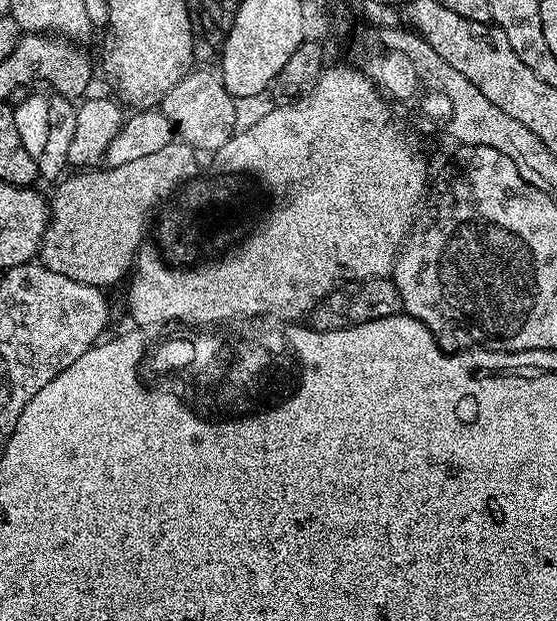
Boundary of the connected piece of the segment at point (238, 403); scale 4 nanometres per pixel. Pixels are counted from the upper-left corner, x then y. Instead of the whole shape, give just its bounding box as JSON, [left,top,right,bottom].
[135,313,307,424]

